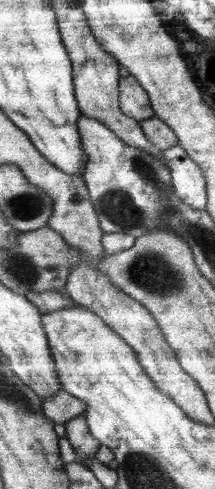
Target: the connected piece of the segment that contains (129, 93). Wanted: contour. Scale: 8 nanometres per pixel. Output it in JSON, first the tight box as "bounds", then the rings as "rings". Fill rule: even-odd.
{"bounds":[119,65,154,122],"rings":[[[122,65],[119,75],[119,109],[139,122],[154,117],[148,93]]]}

